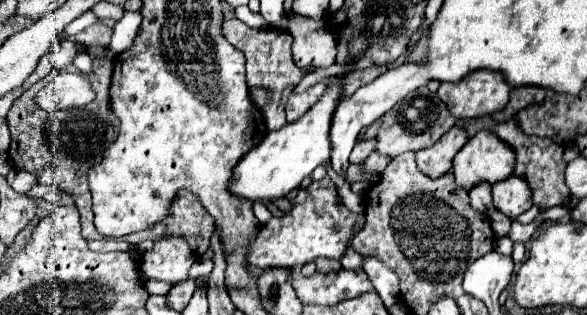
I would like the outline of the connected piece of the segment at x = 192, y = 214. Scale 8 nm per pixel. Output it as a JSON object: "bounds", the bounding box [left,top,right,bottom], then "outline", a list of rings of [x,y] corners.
{"bounds":[124,190,214,256],"outline":[[[183,190],[175,196],[169,208],[169,216],[165,220],[161,220],[153,228],[125,236],[124,240],[138,244],[144,240],[155,241],[165,236],[181,236],[181,226],[183,234],[189,236],[185,240],[189,240],[189,246],[197,256],[205,254],[211,248],[214,219],[192,193]]]}

